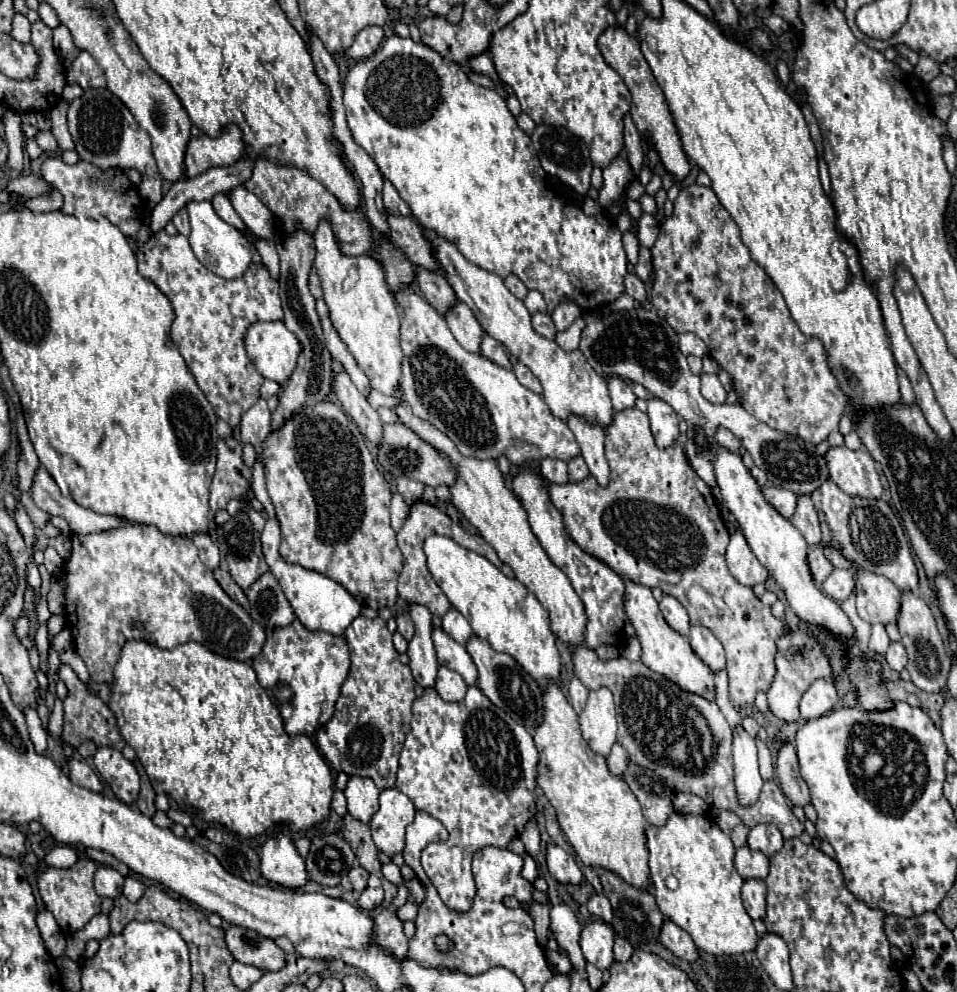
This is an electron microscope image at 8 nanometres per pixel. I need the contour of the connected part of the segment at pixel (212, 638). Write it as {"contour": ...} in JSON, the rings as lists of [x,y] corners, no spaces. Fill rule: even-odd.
{"contour":[[[128,524],[118,530],[86,536],[72,534],[72,556],[64,564],[64,574],[68,580],[64,608],[66,626],[70,624],[74,648],[78,640],[76,652],[82,656],[90,678],[96,682],[112,682],[112,668],[118,660],[118,650],[122,648],[122,642],[130,638],[146,638],[150,644],[160,648],[174,648],[194,640],[220,656],[242,662],[250,662],[264,646],[264,628],[254,624],[250,614],[240,604],[230,600],[228,594],[218,586],[212,570],[206,570],[206,566],[200,562],[198,550],[190,538],[168,536],[156,526],[146,524]]]}

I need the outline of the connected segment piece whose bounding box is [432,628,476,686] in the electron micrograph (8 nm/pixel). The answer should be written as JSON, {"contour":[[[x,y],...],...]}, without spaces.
{"contour":[[[432,628],[432,640],[436,646],[438,662],[444,662],[448,668],[456,670],[468,686],[476,684],[476,666],[464,646],[452,640],[442,628]]]}

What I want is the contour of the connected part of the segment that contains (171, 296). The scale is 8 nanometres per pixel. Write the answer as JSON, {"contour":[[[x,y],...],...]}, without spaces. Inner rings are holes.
{"contour":[[[164,230],[152,234],[148,242],[138,246],[136,258],[140,276],[152,280],[176,310],[170,336],[196,378],[198,388],[218,418],[228,422],[228,426],[238,426],[242,414],[260,398],[258,390],[264,382],[246,354],[244,334],[254,322],[282,318],[278,282],[270,278],[262,264],[254,262],[240,278],[220,278],[198,262],[186,236],[168,236]]]}

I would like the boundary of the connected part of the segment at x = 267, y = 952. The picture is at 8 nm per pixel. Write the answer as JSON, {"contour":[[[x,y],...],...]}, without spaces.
{"contour":[[[230,926],[226,930],[226,944],[238,962],[252,964],[260,970],[280,970],[284,966],[284,952],[274,940],[258,936],[254,930]]]}

